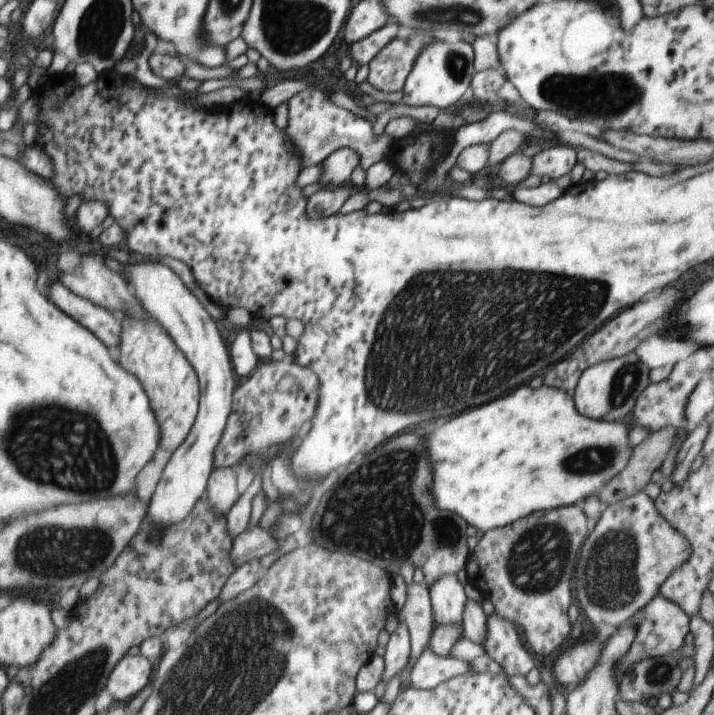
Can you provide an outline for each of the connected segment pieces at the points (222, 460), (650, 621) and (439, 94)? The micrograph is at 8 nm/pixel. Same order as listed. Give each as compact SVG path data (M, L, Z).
M293 357L260 364L245 380L239 381L232 398L226 428L214 450L214 468L232 468L250 456L262 456L270 446L290 440L318 410L320 382L311 368L300 366Z
M660 592L644 611L638 612L635 618L636 620L630 621L634 621L639 626L639 634L633 647L625 655L625 659L621 659L615 669L618 682L620 682L621 676L640 660L674 654L674 650L678 650L684 644L684 638L690 632L688 630L688 613L668 597L661 596Z
M434 40L417 59L414 64L402 94L402 104L406 106L436 106L442 110L450 110L450 106L454 106L464 92L470 86L472 74L476 74L472 62L475 60L473 46L466 41L456 44L443 42L442 40Z

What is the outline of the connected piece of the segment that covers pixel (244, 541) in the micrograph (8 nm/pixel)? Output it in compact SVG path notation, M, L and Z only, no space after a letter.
M259 525L252 529L246 529L233 539L233 560L236 567L244 562L251 562L254 558L275 553L280 549L280 543Z

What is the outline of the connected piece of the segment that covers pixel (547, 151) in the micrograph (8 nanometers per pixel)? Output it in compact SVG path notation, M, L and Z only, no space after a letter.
M553 142L552 145L546 143L542 147L542 152L538 152L531 158L530 174L539 176L541 179L567 178L572 168L578 163L576 152L577 150L570 145L556 142Z

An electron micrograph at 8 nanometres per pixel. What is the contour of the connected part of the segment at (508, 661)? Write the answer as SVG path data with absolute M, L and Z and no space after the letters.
M495 613L487 618L488 635L484 643L480 643L490 658L494 659L505 671L504 674L521 675L526 677L534 668L532 656L524 650L520 636L516 632L516 625L512 621L505 620L505 617L497 616Z

